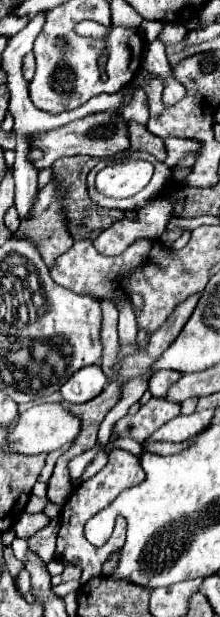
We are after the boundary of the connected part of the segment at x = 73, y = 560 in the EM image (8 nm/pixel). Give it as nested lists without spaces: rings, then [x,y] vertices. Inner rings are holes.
[[[113,447],[111,453],[109,453],[109,463],[89,481],[85,481],[83,485],[79,485],[71,497],[69,497],[69,503],[65,503],[63,507],[63,515],[61,515],[61,529],[59,529],[59,535],[57,535],[57,549],[55,549],[55,559],[61,561],[61,563],[69,563],[69,565],[75,565],[81,569],[81,579],[79,583],[85,585],[89,579],[93,577],[99,577],[103,575],[101,567],[103,563],[115,553],[121,549],[121,545],[125,545],[125,521],[117,521],[115,523],[115,531],[111,535],[111,539],[107,541],[107,545],[103,547],[95,547],[91,545],[85,537],[83,537],[83,527],[85,523],[97,515],[101,509],[105,509],[121,491],[141,483],[145,477],[141,465],[139,465],[139,459],[133,457],[129,451],[123,451],[119,447]]]

